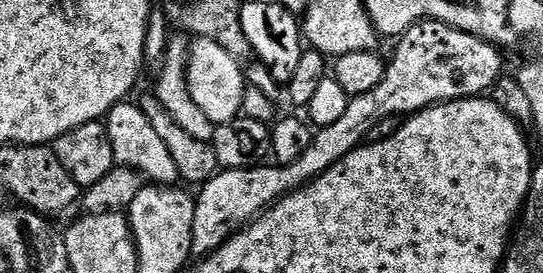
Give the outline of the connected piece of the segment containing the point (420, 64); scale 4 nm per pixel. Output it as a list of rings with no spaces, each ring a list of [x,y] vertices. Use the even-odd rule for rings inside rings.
[[[416,22],[405,34],[400,35],[395,46],[392,59],[389,57],[384,67],[382,84],[362,96],[349,98],[345,114],[335,124],[319,127],[310,148],[306,148],[306,152],[302,152],[294,164],[261,164],[245,170],[221,169],[199,187],[195,195],[193,255],[214,253],[249,222],[255,222],[279,198],[293,190],[300,190],[307,182],[322,176],[322,172],[334,168],[338,160],[365,145],[374,124],[382,124],[382,120],[387,118],[419,114],[421,110],[439,106],[441,102],[487,95],[505,73],[501,47],[470,32],[447,26],[444,22]]]

